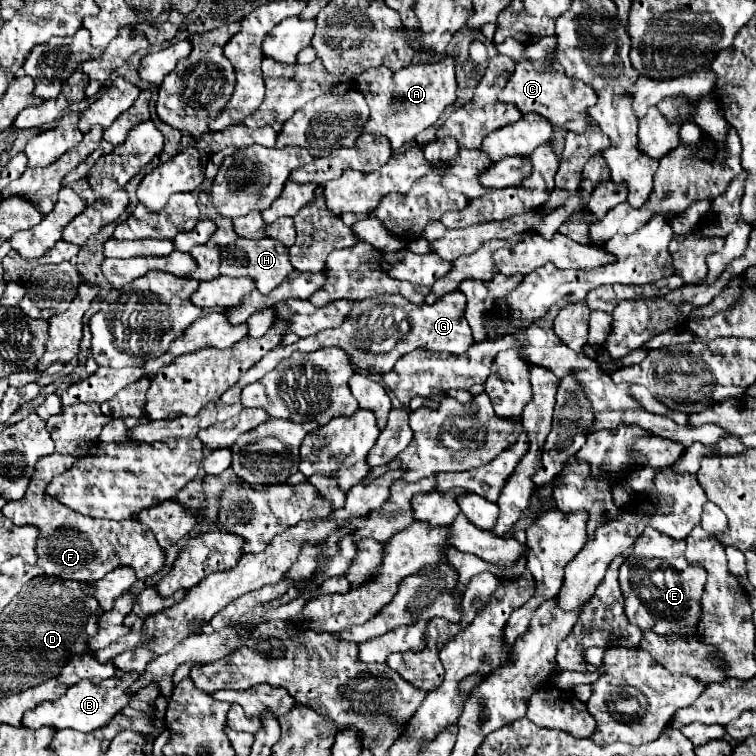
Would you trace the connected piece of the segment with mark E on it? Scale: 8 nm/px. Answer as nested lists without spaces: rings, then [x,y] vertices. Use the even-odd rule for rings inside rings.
[[[647,526],[643,534],[637,538],[633,544],[633,550],[627,558],[627,562],[619,568],[619,582],[621,582],[621,592],[625,598],[625,616],[629,624],[639,626],[641,630],[653,630],[659,636],[667,636],[669,632],[673,634],[695,634],[697,626],[701,622],[701,594],[703,594],[703,584],[707,580],[707,572],[701,566],[691,566],[685,558],[685,540],[669,538],[667,534],[653,530]],[[649,562],[661,562],[655,570],[649,570]]]

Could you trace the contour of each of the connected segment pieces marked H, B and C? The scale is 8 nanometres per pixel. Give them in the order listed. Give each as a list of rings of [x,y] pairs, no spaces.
[[[239,238],[237,242],[229,244],[225,250],[225,258],[221,260],[221,274],[225,276],[247,276],[257,282],[257,290],[261,294],[269,294],[273,288],[277,288],[293,270],[293,264],[289,262],[287,248],[273,238],[261,238],[261,240],[245,240]]]
[[[137,672],[123,674],[123,678],[111,676],[111,678],[107,678],[99,684],[93,684],[89,680],[81,680],[81,682],[73,684],[61,698],[41,702],[39,706],[35,706],[35,710],[27,710],[25,718],[23,718],[23,726],[27,726],[27,728],[53,726],[57,730],[73,728],[73,730],[79,730],[79,732],[93,732],[93,730],[105,726],[121,708],[125,708],[129,704],[131,696],[133,696],[129,692],[129,686],[135,680],[137,680]]]
[[[523,60],[517,64],[515,72],[511,74],[505,90],[509,94],[509,102],[513,102],[523,114],[537,112],[545,116],[551,124],[561,126],[563,130],[571,130],[583,134],[589,128],[589,106],[597,102],[593,88],[581,80],[569,78],[559,60]]]

